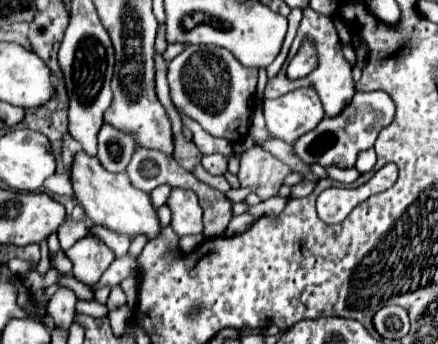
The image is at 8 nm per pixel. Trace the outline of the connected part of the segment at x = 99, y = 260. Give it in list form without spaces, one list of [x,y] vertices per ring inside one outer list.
[[[90,230],[84,238],[78,240],[78,244],[66,250],[66,256],[74,264],[74,270],[72,270],[74,278],[82,280],[88,286],[96,284],[102,272],[114,260],[114,254],[110,252],[110,248],[106,248],[106,244],[100,238],[96,238]]]

